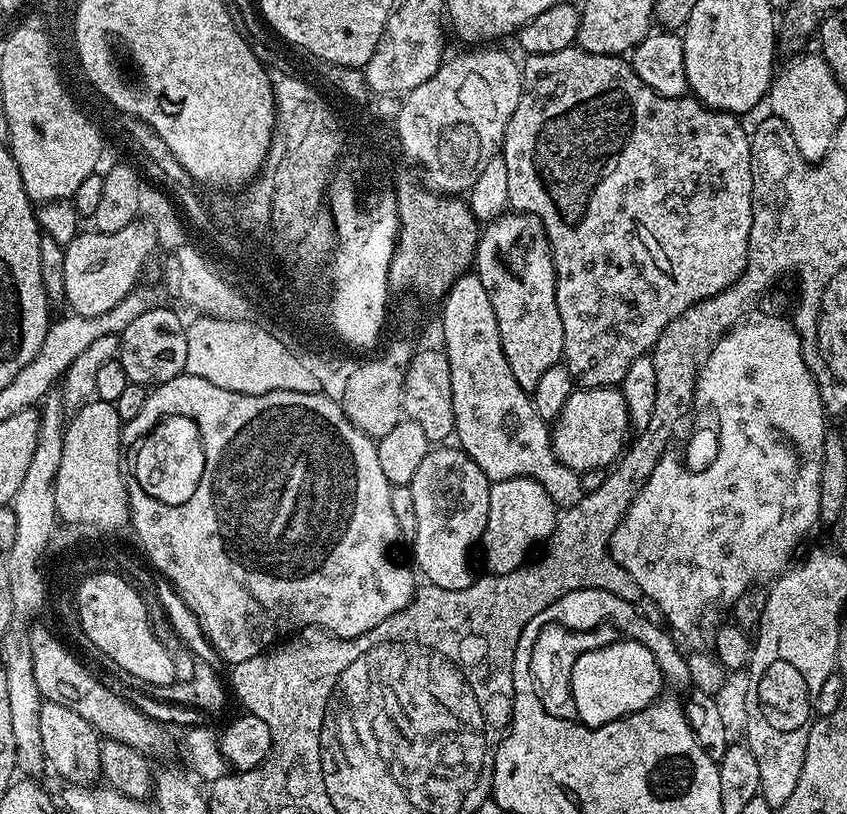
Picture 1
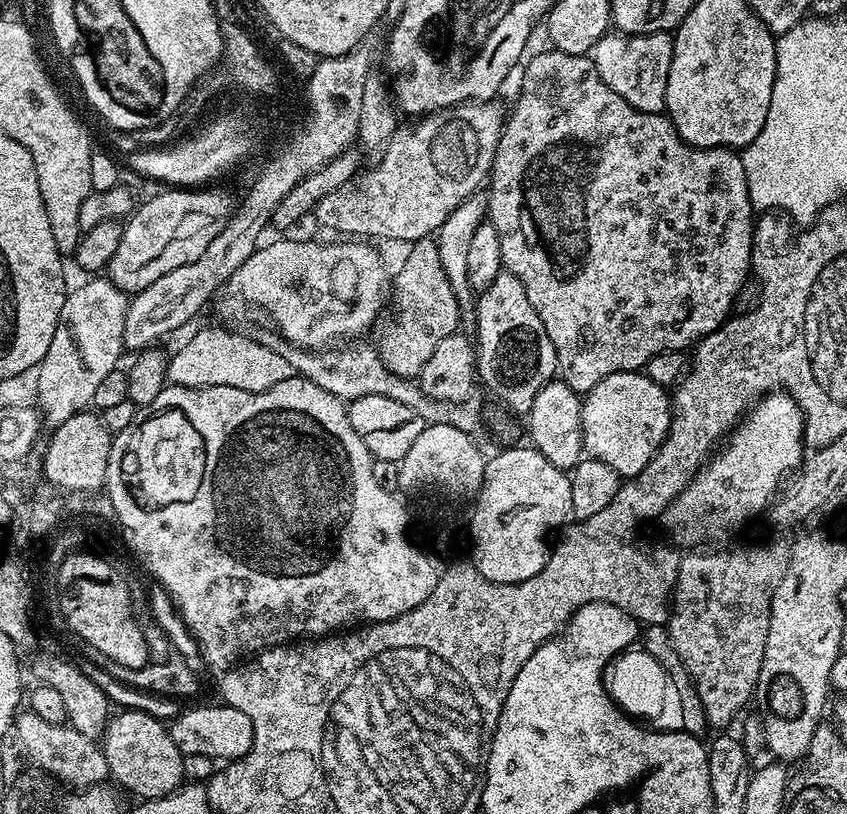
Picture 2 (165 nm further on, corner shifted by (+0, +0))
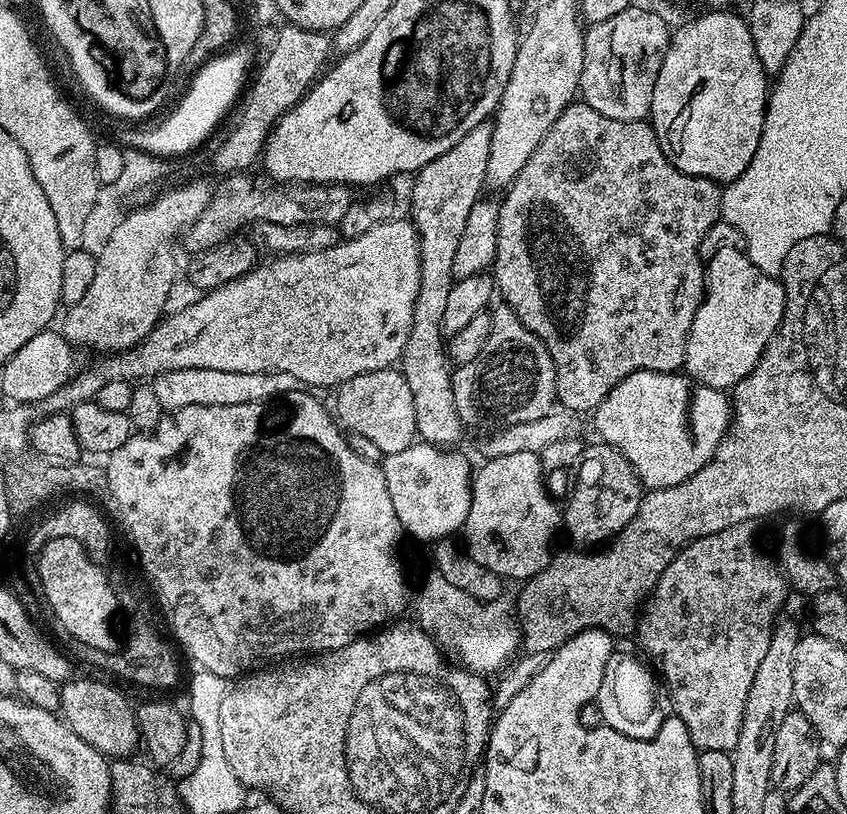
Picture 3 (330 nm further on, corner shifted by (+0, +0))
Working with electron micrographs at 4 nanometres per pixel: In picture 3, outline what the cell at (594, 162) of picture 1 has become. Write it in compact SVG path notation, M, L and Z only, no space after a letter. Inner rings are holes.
M573 102L560 115L558 122L550 126L546 138L538 142L538 150L530 154L530 162L522 166L522 170L513 178L503 193L504 200L499 201L498 234L496 235L496 256L492 259L491 271L494 273L494 284L502 295L503 303L518 314L522 326L530 330L546 346L556 371L556 398L559 407L569 408L574 413L591 413L630 374L638 370L651 372L679 373L684 367L686 342L690 334L690 326L694 322L694 314L704 301L706 291L706 264L700 260L700 243L704 235L721 219L720 198L721 185L715 180L698 178L690 174L682 174L666 158L662 146L658 142L656 132L647 119L619 120L606 118L606 114L598 114L590 105Z

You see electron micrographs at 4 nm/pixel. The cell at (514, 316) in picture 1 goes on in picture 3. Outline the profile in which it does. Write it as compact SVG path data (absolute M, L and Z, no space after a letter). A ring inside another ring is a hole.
M500 302L491 309L492 325L486 338L486 346L482 346L482 354L474 358L474 362L459 365L452 373L452 389L454 390L454 406L460 415L461 425L480 428L483 424L503 426L518 422L534 422L534 418L542 418L554 410L556 398L556 371L554 362L546 350L546 346L514 314L507 304Z

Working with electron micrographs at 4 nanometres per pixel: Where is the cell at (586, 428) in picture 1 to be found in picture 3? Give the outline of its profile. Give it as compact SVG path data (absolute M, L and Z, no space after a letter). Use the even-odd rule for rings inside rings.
M638 370L634 374L622 378L622 382L618 382L618 386L614 386L614 390L610 390L610 394L606 394L606 398L594 409L594 417L596 416L596 432L600 435L597 437L599 437L603 443L609 444L614 450L618 450L622 454L622 458L626 458L626 462L630 462L630 466L636 471L636 476L640 479L640 483L645 489L669 488L670 486L678 486L682 482L686 482L686 478L698 474L698 470L702 470L702 466L706 466L712 460L712 456L718 450L718 446L728 434L730 421L732 419L732 406L729 397L725 395L721 389L711 388L705 384L696 384L695 388L693 388L696 390L696 425L694 425L693 428L688 425L688 407L692 404L691 387L693 388L693 385L690 383L689 377L684 374Z

